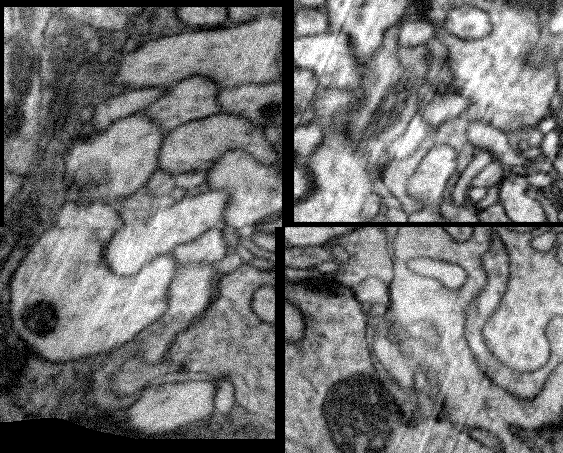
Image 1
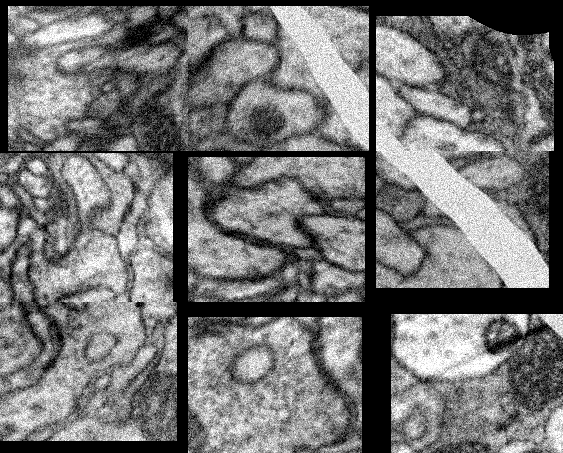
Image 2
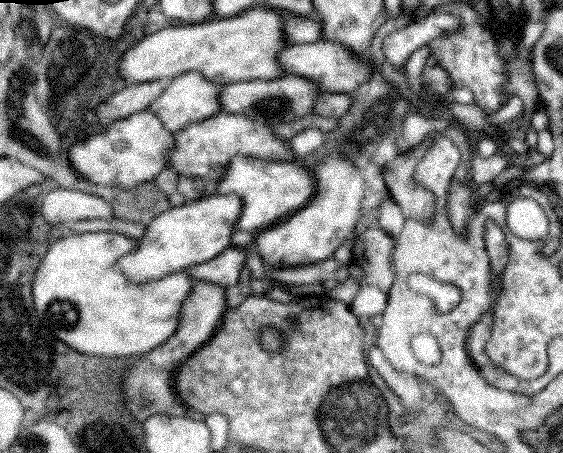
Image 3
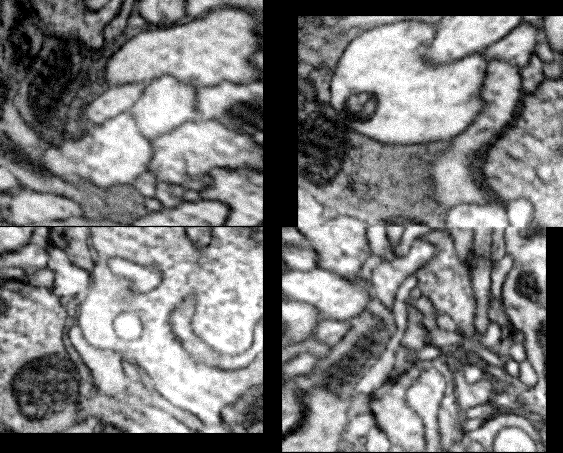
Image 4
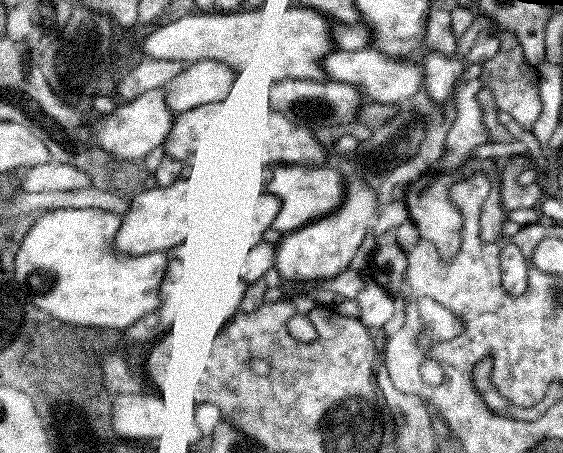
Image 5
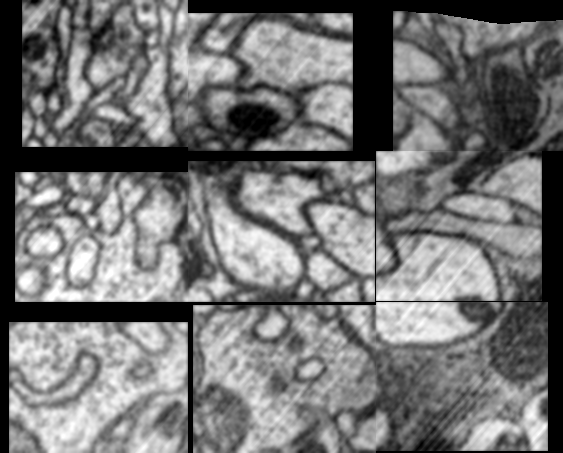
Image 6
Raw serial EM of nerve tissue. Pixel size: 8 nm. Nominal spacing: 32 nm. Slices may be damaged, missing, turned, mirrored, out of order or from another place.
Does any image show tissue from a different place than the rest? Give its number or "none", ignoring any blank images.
none

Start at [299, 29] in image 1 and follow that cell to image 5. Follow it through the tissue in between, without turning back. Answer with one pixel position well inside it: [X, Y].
[350, 39]

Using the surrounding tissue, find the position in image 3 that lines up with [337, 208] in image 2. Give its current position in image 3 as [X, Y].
[201, 189]

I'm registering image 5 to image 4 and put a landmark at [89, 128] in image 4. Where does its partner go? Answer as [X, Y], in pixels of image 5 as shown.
[116, 102]

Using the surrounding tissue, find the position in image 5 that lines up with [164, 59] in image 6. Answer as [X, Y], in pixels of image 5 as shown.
[460, 87]

